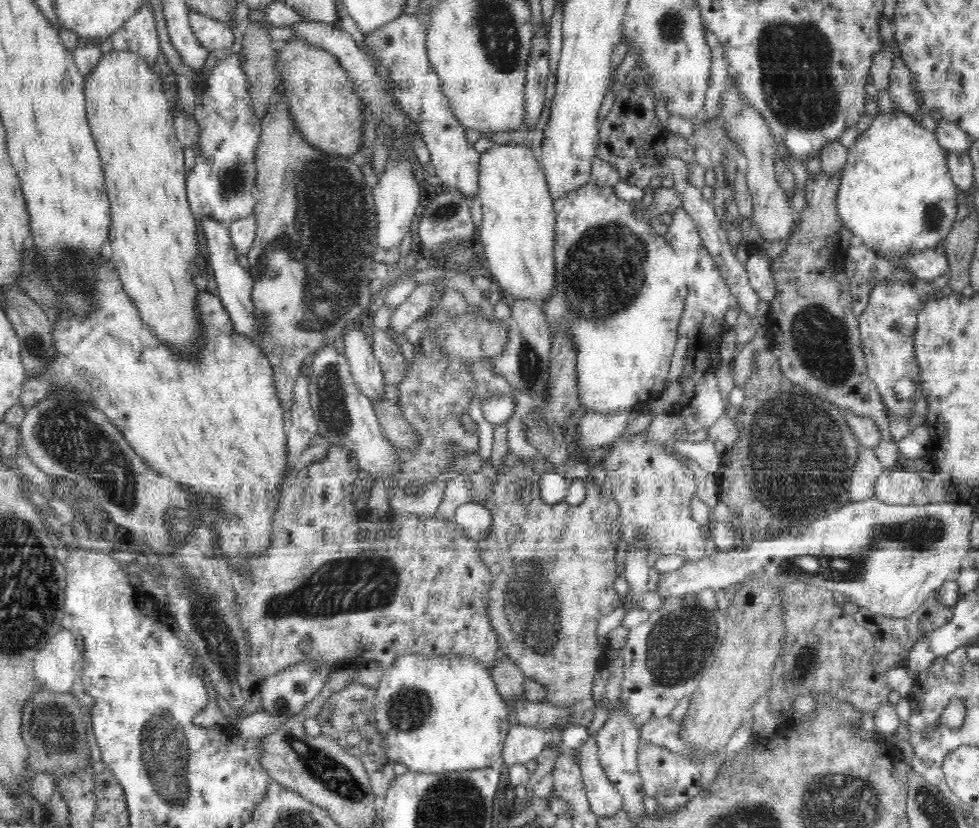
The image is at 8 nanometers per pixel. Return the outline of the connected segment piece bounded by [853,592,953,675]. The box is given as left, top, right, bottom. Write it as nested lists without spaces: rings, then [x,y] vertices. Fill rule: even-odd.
[[[934,592],[917,612],[909,614],[904,618],[888,618],[881,614],[870,613],[870,611],[861,607],[858,612],[853,614],[853,617],[861,627],[872,633],[875,642],[875,653],[872,656],[872,663],[876,672],[886,675],[888,668],[898,668],[898,666],[904,665],[912,645],[919,638],[930,634],[936,628],[944,626],[952,618],[952,615],[950,608],[942,604],[940,596],[938,596],[937,592]]]

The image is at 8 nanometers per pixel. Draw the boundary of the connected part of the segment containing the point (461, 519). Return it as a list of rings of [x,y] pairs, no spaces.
[[[466,502],[455,511],[455,522],[468,538],[480,542],[489,536],[493,517],[482,504]]]

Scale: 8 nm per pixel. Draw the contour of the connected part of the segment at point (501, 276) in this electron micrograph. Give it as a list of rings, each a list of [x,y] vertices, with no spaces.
[[[494,143],[490,149],[480,155],[478,185],[483,214],[479,238],[485,250],[481,261],[491,272],[498,288],[516,299],[530,299],[541,306],[548,297],[551,297],[556,284],[554,243],[557,212],[556,202],[549,193],[538,160],[528,147]]]

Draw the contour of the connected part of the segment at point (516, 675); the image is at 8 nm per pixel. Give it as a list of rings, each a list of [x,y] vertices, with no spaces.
[[[500,656],[497,664],[492,666],[490,670],[496,690],[506,702],[515,701],[522,697],[526,676],[512,660]]]

